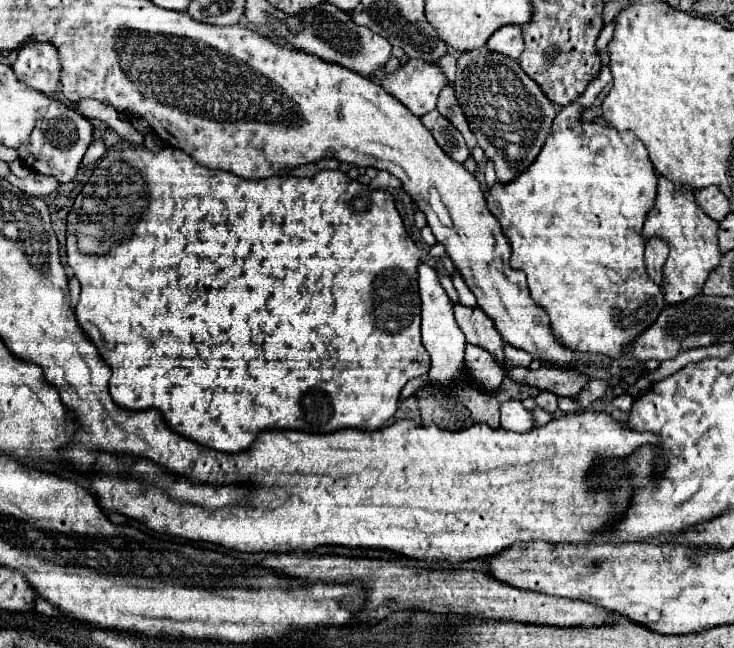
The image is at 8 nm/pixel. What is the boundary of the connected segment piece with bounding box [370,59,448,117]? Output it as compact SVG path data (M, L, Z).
M410 59L394 73L380 69L370 77L402 105L406 105L416 117L422 117L436 109L438 95L448 85L448 79L438 65L430 65L420 59Z

